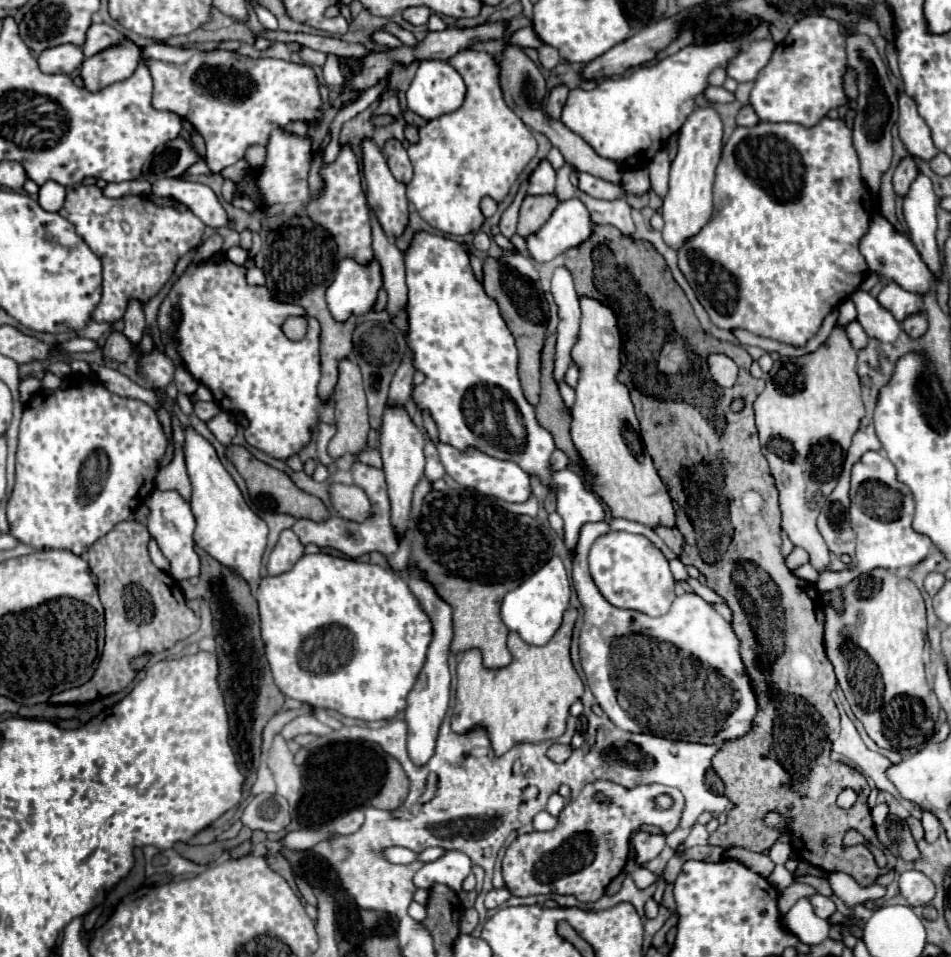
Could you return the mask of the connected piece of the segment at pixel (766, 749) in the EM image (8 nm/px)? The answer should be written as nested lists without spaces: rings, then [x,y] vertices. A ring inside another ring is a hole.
[[[758,695],[758,715],[754,719],[754,727],[750,729],[750,733],[738,741],[726,743],[712,759],[712,769],[724,781],[726,797],[734,803],[734,807],[728,813],[726,825],[718,827],[710,835],[710,845],[718,845],[724,851],[732,847],[744,847],[754,853],[762,853],[770,849],[778,839],[776,831],[764,829],[762,817],[768,811],[782,811],[790,819],[792,847],[798,859],[804,859],[824,871],[844,871],[852,875],[860,885],[872,885],[876,877],[888,869],[880,869],[874,863],[874,857],[862,845],[842,849],[844,833],[848,829],[856,829],[872,845],[886,851],[886,847],[882,847],[882,843],[876,837],[870,809],[866,807],[870,787],[864,775],[846,763],[830,761],[826,759],[826,755],[822,755],[822,759],[814,759],[814,763],[810,763],[810,771],[802,775],[798,783],[794,783],[794,789],[788,789],[788,771],[770,755],[770,731],[774,731],[774,703],[770,703],[770,695]],[[846,787],[852,787],[858,793],[858,801],[850,809],[840,809],[836,805],[836,797]]]

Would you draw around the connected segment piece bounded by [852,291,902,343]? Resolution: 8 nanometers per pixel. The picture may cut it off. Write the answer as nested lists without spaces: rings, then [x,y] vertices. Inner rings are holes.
[[[860,291],[852,295],[852,301],[858,311],[858,323],[864,327],[868,337],[874,337],[882,343],[892,343],[898,337],[898,333],[902,331],[900,323],[880,303],[870,299],[866,305],[860,307]]]

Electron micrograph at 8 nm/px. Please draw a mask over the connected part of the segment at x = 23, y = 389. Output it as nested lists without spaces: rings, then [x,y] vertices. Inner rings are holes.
[[[34,377],[22,381],[22,383],[20,383],[20,395],[22,395],[22,401],[24,401],[24,403],[30,401],[40,389],[42,389],[42,383],[40,383],[38,379],[34,379]]]

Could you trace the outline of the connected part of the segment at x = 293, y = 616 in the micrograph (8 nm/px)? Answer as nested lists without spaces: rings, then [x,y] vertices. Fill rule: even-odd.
[[[324,553],[316,555],[304,555],[288,573],[282,573],[278,577],[264,577],[256,589],[256,599],[260,607],[260,623],[262,623],[262,639],[268,645],[266,649],[266,659],[274,675],[276,687],[286,695],[302,703],[310,703],[314,709],[336,709],[344,717],[354,717],[362,721],[380,721],[380,719],[392,719],[398,713],[406,709],[406,697],[410,689],[416,683],[416,677],[420,669],[426,663],[426,651],[432,641],[432,623],[428,615],[424,613],[420,601],[414,597],[410,591],[406,579],[400,573],[392,573],[380,565],[372,563],[362,563],[356,559],[340,559]]]

